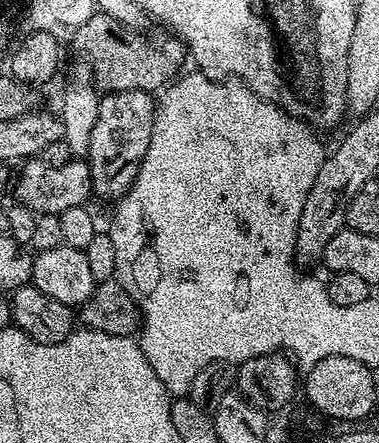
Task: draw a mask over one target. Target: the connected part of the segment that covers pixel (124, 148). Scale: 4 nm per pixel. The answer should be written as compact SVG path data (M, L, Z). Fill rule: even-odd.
M126 90L119 93L107 92L98 102L96 127L92 127L90 140L90 181L98 197L121 199L132 187L140 163L148 151L152 139L152 123L156 101L144 90Z

